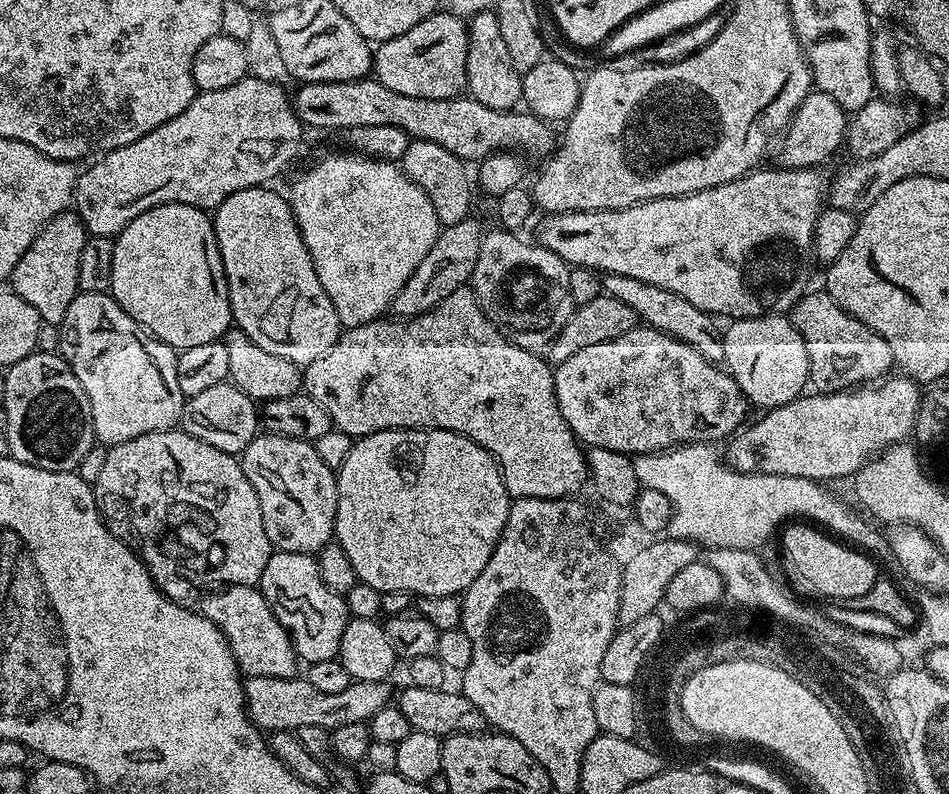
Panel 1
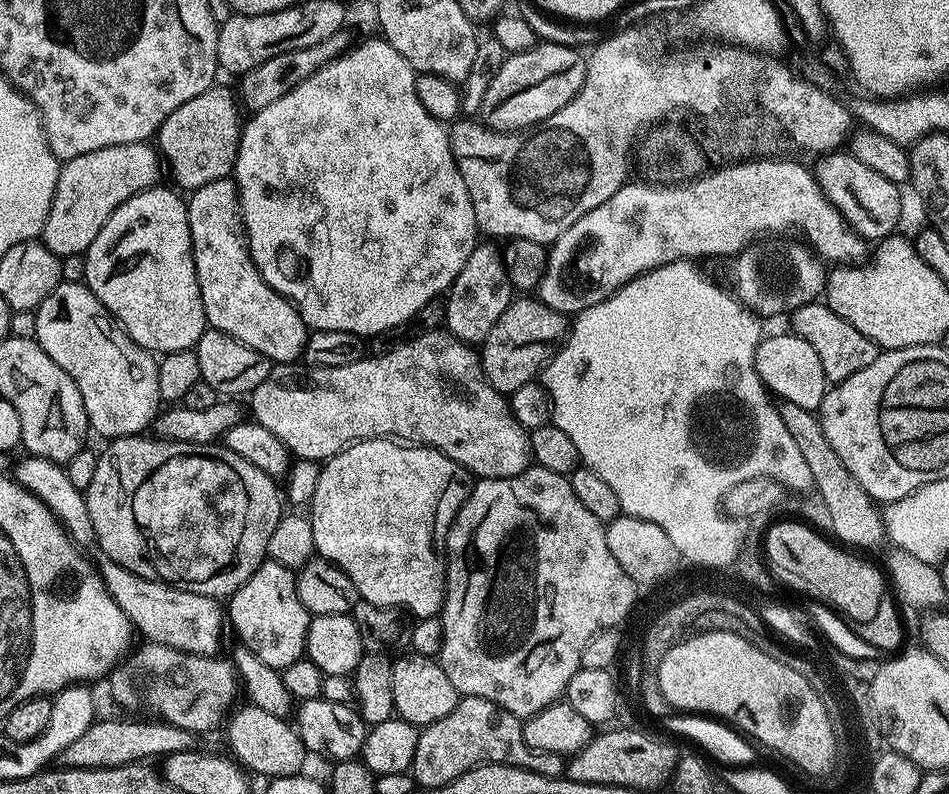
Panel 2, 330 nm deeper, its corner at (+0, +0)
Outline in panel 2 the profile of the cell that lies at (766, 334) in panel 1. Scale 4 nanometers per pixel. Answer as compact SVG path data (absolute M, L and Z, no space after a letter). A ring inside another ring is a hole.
M795 334L787 335L765 335L761 339L755 363L760 381L773 397L783 402L794 402L794 406L802 406L802 410L816 412L830 387L827 378L822 374L822 362L819 361L814 346L810 346L806 338Z

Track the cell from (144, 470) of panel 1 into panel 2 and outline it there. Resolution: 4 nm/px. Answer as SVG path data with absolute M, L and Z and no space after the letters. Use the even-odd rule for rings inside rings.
M141 434L138 436L117 436L109 444L112 445L110 445L105 452L101 451L98 455L98 467L94 470L94 479L90 481L90 486L83 489L86 510L90 510L90 522L94 522L94 534L96 535L94 544L95 547L98 546L101 548L99 551L103 553L103 555L109 556L114 562L118 562L118 566L122 566L126 570L130 570L134 574L138 574L147 580L161 580L163 584L173 584L175 588L181 588L187 592L202 594L203 596L210 596L213 598L227 598L231 596L233 592L236 592L248 581L250 574L254 574L254 570L258 570L258 566L264 563L268 555L268 547L270 546L270 534L274 534L274 526L278 526L278 522L282 515L282 509L280 509L280 500L282 504L282 492L281 489L280 492L276 489L277 481L273 479L273 477L268 476L262 470L258 470L258 466L246 462L246 458L238 458L238 454L234 454L229 448L223 447L219 443L187 444L186 442L170 442L169 440L153 438L148 434Z

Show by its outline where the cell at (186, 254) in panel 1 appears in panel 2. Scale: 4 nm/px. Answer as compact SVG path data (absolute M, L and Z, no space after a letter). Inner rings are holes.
M147 188L145 192L134 194L134 198L122 202L122 206L106 218L106 226L98 230L98 238L94 238L88 251L83 253L86 262L84 283L88 289L103 302L105 310L130 339L153 354L195 349L206 327L198 274L194 270L188 205L179 191L168 188Z

